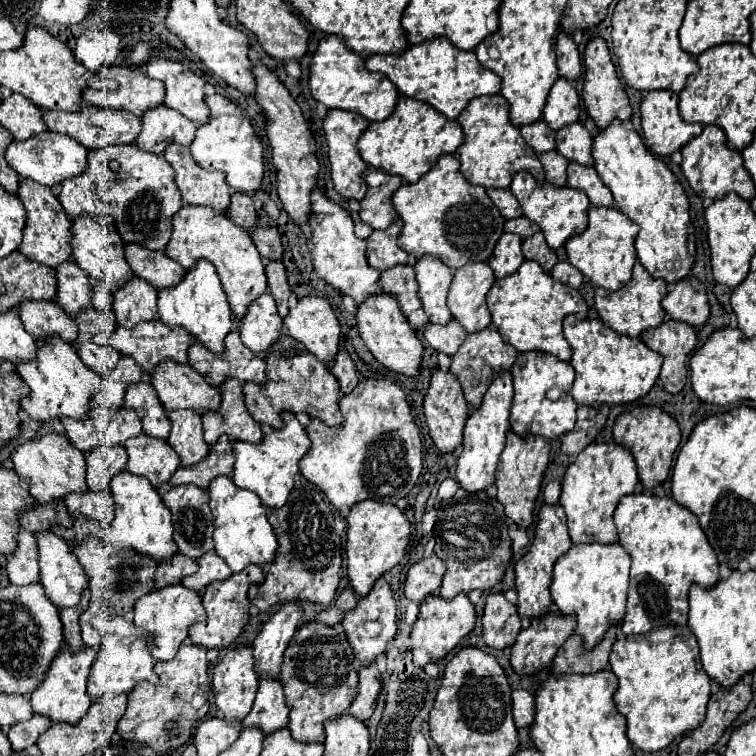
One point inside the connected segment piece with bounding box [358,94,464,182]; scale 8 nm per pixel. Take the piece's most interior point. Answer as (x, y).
(408, 143)

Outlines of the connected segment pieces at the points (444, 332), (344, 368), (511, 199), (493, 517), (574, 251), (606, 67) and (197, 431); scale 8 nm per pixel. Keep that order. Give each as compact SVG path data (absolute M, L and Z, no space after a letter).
M456 320L448 322L444 326L428 324L424 328L424 338L434 350L444 352L446 356L454 356L456 350L460 348L460 344L466 340L466 330Z
M342 348L336 356L336 364L330 368L330 372L336 376L342 394L350 394L356 384L358 384L358 376L356 376L356 368L354 368L354 360L350 358L350 354Z
M492 188L488 190L488 196L490 200L498 206L500 214L510 220L510 218L520 218L522 216L522 208L516 200L516 196L510 192L510 190L498 190L498 188Z
M498 500L440 506L434 538L436 556L446 564L446 574L440 586L440 596L446 600L456 598L460 592L468 594L474 588L490 590L502 580L504 570L512 558L508 524Z
M592 206L588 218L590 220L586 232L572 236L564 246L568 254L568 262L576 266L594 286L606 290L620 290L622 286L628 284L628 278L632 276L632 268L636 262L634 240L638 234L638 226L616 208Z
M594 38L588 42L586 52L584 52L584 64L586 64L586 76L584 76L584 90L582 90L582 98L588 110L588 116L594 120L598 130L604 130L612 120L630 120L632 118L632 108L626 96L626 90L616 74L616 68L612 64L608 46L602 38Z
M178 410L176 414L168 414L172 422L172 432L168 444L180 456L180 466L192 466L204 460L210 452L210 446L204 444L202 438L202 418L192 414L192 410Z

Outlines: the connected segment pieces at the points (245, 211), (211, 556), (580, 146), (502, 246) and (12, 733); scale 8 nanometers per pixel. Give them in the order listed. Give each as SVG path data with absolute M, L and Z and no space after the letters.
M236 192L232 196L232 204L230 204L230 208L228 208L226 214L228 214L228 218L236 226L240 226L244 230L250 230L250 228L258 226L258 214L256 214L254 202L252 202L252 198L248 194Z
M210 550L208 554L204 554L204 558L198 560L198 572L192 578L184 578L184 586L202 594L204 588L216 580L226 580L230 578L230 568L228 564L214 552Z
M574 122L572 126L564 126L556 132L556 150L572 162L578 162L582 166L594 166L592 140L594 134L590 134L584 124Z
M502 234L502 238L496 244L496 250L492 252L492 258L488 260L490 268L494 270L496 278L508 276L518 270L518 266L524 262L522 256L522 238L516 234Z
M32 716L28 722L20 724L20 726L12 726L12 730L8 730L8 740L12 744L12 750L20 752L26 750L30 746L34 746L40 738L40 734L44 734L50 728L52 722L48 722L48 718L40 718L40 716Z

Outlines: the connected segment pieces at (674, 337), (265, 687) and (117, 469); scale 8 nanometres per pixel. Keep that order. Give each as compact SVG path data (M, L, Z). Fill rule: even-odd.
M666 320L662 326L646 330L642 334L642 342L650 350L662 354L664 364L660 372L660 382L666 392L678 394L686 384L688 356L698 346L696 330L684 322Z
M260 680L256 702L252 712L244 718L242 728L258 728L262 734L272 734L288 726L288 706L282 696L280 682Z
M114 446L112 450L100 448L92 450L86 458L88 474L86 474L86 484L90 490L100 492L100 490L110 490L112 478L120 474L126 468L126 450L120 446Z

